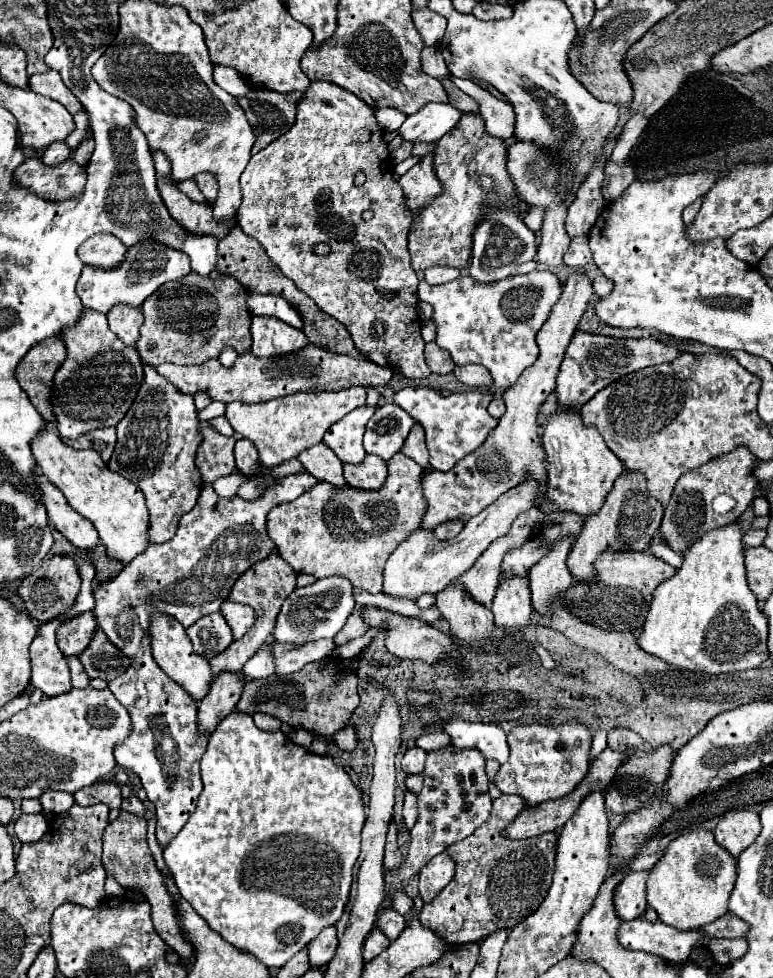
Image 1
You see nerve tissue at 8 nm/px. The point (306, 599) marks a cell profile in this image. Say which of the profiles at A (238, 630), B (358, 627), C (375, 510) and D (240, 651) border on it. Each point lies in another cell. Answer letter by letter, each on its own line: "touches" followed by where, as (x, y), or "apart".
A: apart
B: touches (344, 624)
C: touches (337, 575)
D: touches (278, 613)

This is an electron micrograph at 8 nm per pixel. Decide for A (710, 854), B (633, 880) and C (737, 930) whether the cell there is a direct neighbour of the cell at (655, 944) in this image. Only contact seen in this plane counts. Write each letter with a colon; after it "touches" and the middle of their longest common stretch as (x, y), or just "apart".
A: touches (674, 926)
B: touches (632, 918)
C: touches (701, 933)

